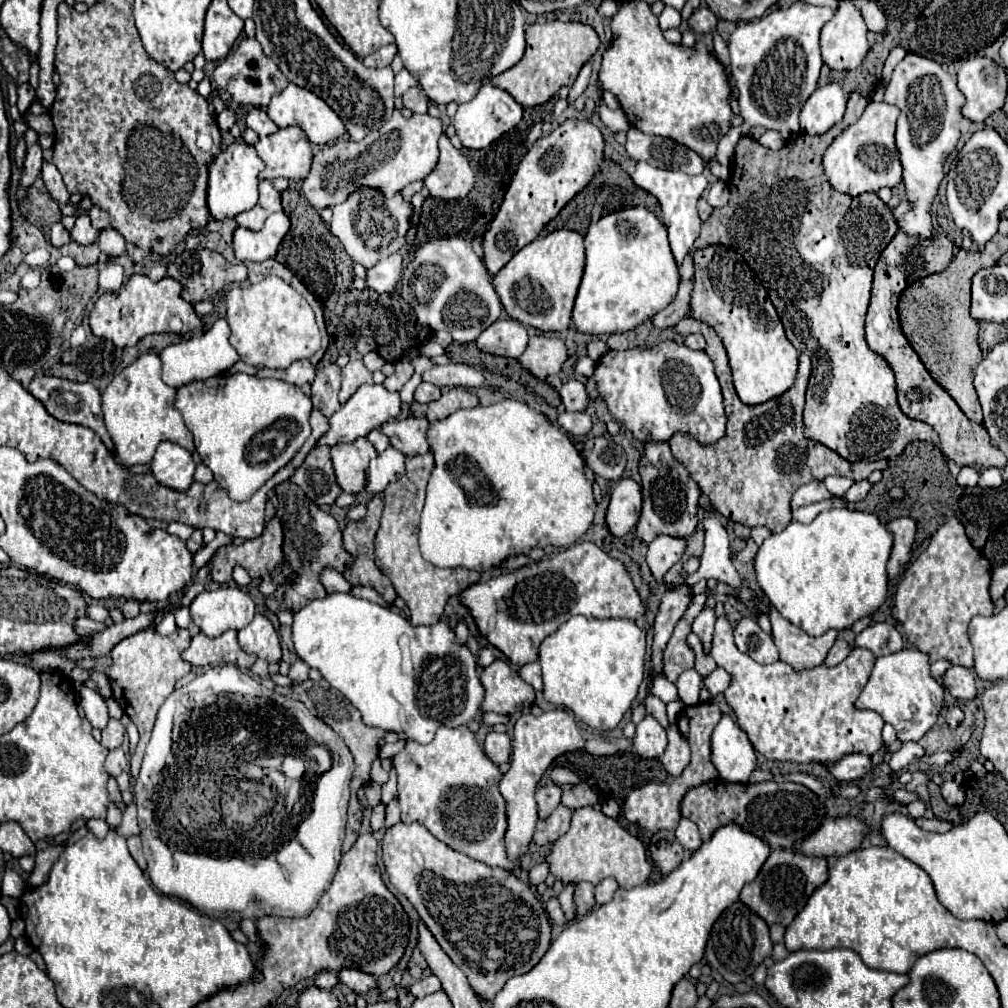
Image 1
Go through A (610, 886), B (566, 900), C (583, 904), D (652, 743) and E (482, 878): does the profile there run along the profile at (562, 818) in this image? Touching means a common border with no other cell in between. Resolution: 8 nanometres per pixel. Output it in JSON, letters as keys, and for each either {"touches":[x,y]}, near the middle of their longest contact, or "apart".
{"A":"apart","B":"apart","C":"apart","D":"apart","E":"apart"}

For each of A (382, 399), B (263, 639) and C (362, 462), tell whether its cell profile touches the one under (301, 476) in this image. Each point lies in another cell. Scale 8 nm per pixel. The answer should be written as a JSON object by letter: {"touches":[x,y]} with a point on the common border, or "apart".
{"A":{"touches":[324,445]},"B":"apart","C":{"touches":[334,471]}}

